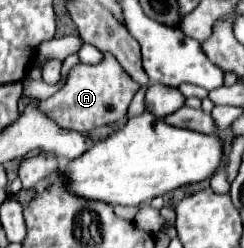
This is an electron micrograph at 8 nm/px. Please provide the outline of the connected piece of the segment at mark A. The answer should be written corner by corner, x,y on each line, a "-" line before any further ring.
105,52
103,60
99,64
77,64
69,70
67,84
61,92
39,104
41,112
47,114
53,122
57,122
61,128
71,128
77,132
89,134
97,126
113,124
121,118
125,118
129,102
133,100
135,92
139,90
137,82
131,82
129,74
123,72
119,62

